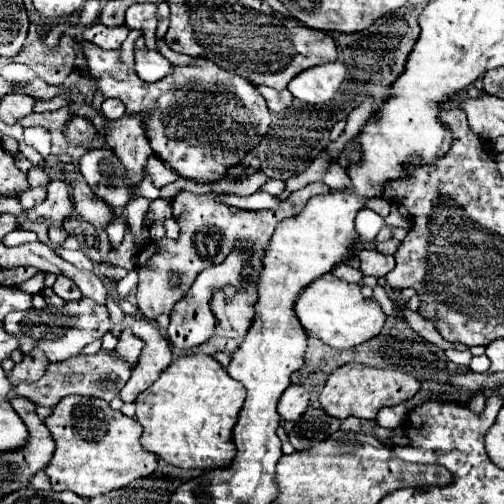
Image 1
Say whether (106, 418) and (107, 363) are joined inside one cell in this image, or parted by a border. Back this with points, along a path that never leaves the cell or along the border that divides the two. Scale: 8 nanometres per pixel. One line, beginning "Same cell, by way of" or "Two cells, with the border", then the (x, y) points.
Two cells, with the border (53, 409), (65, 397), (70, 397), (73, 395), (101, 398), (103, 401), (109, 403)

